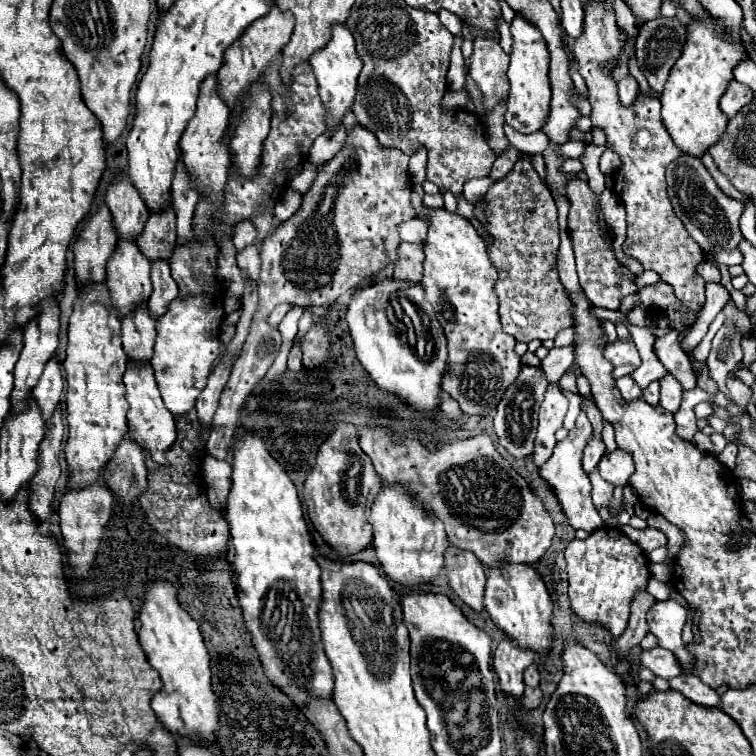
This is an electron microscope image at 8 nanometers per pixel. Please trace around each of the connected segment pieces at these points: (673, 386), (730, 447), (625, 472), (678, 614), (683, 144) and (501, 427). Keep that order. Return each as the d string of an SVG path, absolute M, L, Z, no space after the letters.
M668 374L660 380L662 388L660 388L660 406L668 412L676 412L680 408L680 400L682 400L682 386L680 382Z
M726 444L724 452L722 452L718 458L720 458L722 464L726 464L726 466L732 470L734 464L736 464L736 454L738 454L738 448L736 448L734 444Z
M622 450L604 454L598 464L598 472L612 486L628 486L628 478L634 474L632 456Z
M676 600L656 602L648 610L648 626L650 632L660 640L660 646L670 650L680 660L684 670L692 670L694 662L688 656L688 650L680 638L686 620L688 620L688 610Z
M696 18L688 26L688 40L684 44L684 52L670 70L670 78L660 94L662 122L668 128L674 144L684 154L702 158L702 154L722 138L728 124L728 116L720 110L718 100L734 78L734 66L746 58L746 48L736 34L728 32L726 40L720 40Z
M524 366L516 382L508 388L504 394L504 400L498 404L498 412L494 416L494 434L502 448L506 448L508 454L514 458L526 458L534 450L534 438L536 438L536 426L538 426L538 408L544 400L546 392L546 380L538 366Z

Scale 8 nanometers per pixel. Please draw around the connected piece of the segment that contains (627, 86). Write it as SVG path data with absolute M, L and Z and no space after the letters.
M628 74L620 84L618 84L618 98L620 98L620 104L622 106L630 106L634 102L638 94L638 82L632 74Z

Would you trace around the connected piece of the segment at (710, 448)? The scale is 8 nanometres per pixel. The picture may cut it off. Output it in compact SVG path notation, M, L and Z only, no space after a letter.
M698 431L692 438L691 443L701 452L714 455L714 445L708 435Z

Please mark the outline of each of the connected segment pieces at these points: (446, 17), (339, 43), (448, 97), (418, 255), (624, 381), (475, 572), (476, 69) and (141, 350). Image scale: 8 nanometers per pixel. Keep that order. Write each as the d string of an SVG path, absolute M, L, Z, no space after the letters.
M440 10L438 17L442 24L449 30L454 36L463 36L462 33L462 21L455 14L448 12L447 10Z
M342 24L332 26L332 40L310 58L310 64L312 64L314 76L318 80L320 100L326 110L326 116L324 116L326 132L332 132L334 128L338 128L342 124L346 112L352 108L352 102L356 98L356 80L362 70L362 62L356 54L356 44L354 44L352 34Z
M448 90L448 92L444 94L444 100L442 100L444 108L448 108L448 110L464 108L464 106L466 106L466 102L468 102L468 94L466 94L466 90L458 90L458 92Z
M402 242L398 252L400 252L398 254L400 258L394 264L394 278L408 280L408 282L420 282L422 280L422 264L424 264L422 244Z
M622 376L622 378L618 378L618 380L616 380L616 386L618 386L618 390L622 392L622 398L628 400L628 402L642 396L642 390L636 386L636 382L634 382L632 376Z
M450 546L444 554L444 560L446 560L446 572L450 578L452 590L474 612L482 612L486 574L484 574L484 568L480 566L480 562L476 560L476 556L472 552Z
M490 36L474 38L474 54L470 58L470 76L476 80L478 88L484 92L486 110L492 110L508 94L508 54Z
M140 306L122 322L122 346L130 362L148 362L156 340L156 324L148 314L148 306Z

